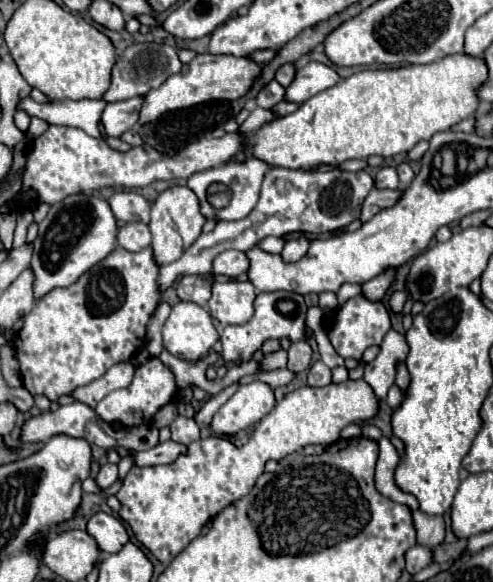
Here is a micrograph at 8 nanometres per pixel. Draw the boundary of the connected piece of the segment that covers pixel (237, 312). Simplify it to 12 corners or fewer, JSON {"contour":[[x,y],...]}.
{"contour":[[215,281],[209,313],[221,325],[253,317],[249,281]]}

